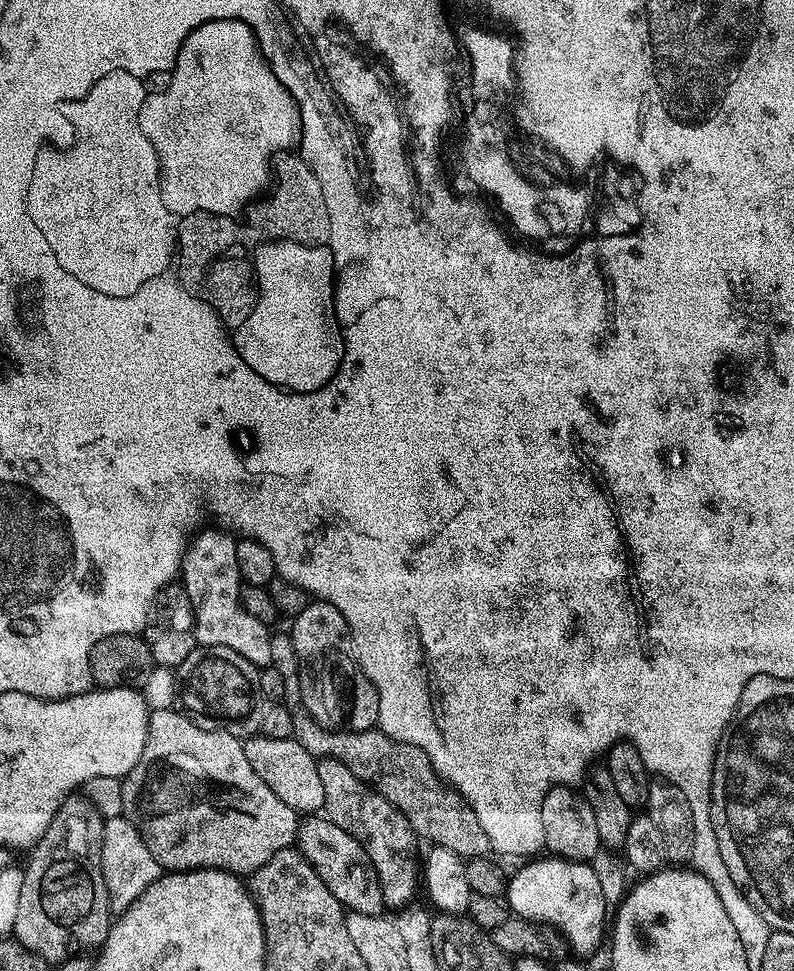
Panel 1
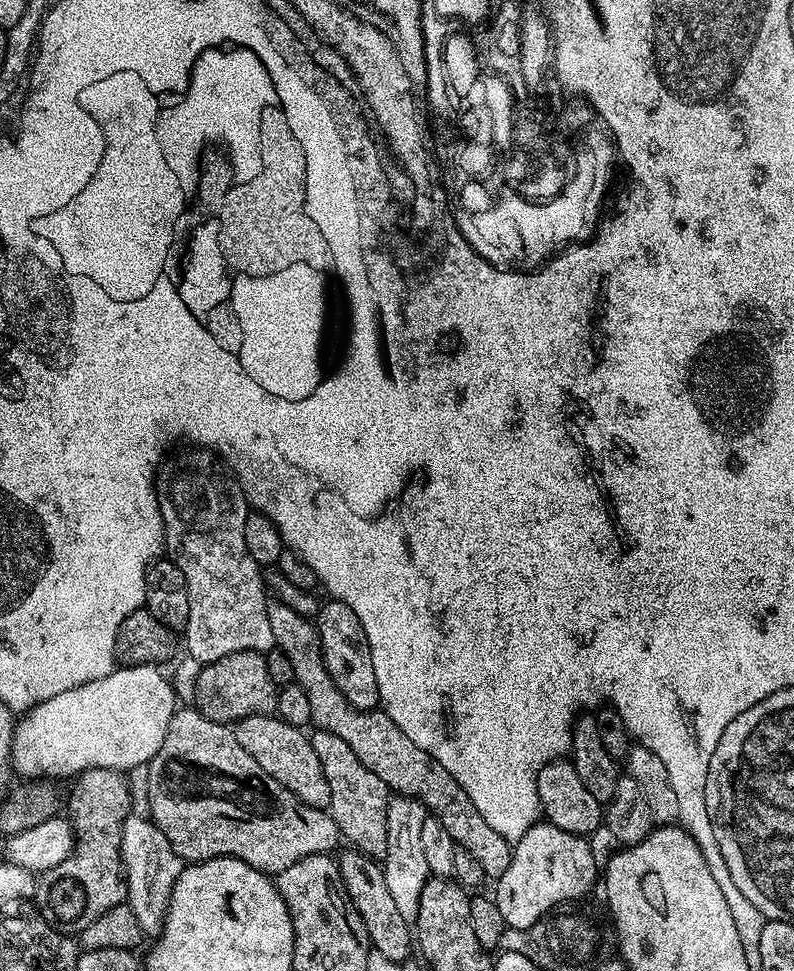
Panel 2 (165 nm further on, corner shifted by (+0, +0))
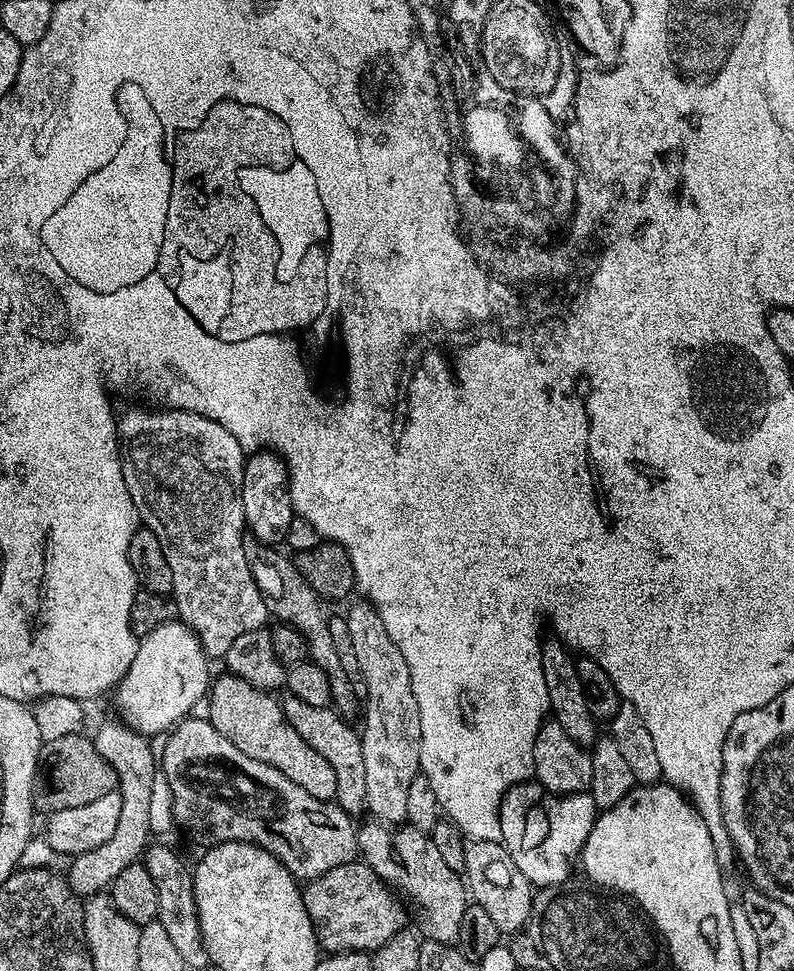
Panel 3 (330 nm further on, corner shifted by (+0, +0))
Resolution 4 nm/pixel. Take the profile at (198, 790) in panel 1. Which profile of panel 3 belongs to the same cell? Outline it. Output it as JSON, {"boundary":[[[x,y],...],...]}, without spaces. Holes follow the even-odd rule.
{"boundary":[[[185,718],[167,733],[164,744],[164,756],[159,757],[158,768],[162,780],[168,783],[168,792],[172,795],[172,816],[188,832],[193,832],[200,840],[208,840],[209,845],[226,842],[246,842],[264,848],[297,881],[307,882],[334,870],[334,866],[351,864],[357,859],[360,843],[356,840],[358,831],[353,817],[343,812],[333,801],[319,800],[306,794],[302,786],[294,786],[286,774],[242,754],[234,742],[222,738],[209,720]]]}

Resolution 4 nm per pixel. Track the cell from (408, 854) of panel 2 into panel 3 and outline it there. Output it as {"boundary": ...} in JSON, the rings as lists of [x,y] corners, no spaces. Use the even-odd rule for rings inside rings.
{"boundary":[[[361,602],[352,604],[346,611],[348,629],[350,630],[350,646],[354,650],[354,658],[358,662],[359,679],[364,680],[364,688],[368,691],[368,701],[363,701],[364,728],[360,732],[362,742],[362,758],[366,758],[366,802],[367,811],[382,824],[400,826],[407,821],[406,806],[410,791],[410,782],[421,775],[420,743],[422,742],[422,722],[418,718],[418,698],[414,698],[414,686],[410,682],[410,666],[408,660],[402,658],[402,650],[394,646],[394,638],[386,634],[386,626],[382,626],[382,618],[378,618],[373,604]]]}

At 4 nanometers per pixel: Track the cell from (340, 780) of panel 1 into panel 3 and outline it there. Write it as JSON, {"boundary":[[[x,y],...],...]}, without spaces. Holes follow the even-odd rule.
{"boundary":[[[291,694],[285,695],[282,700],[282,707],[290,726],[298,730],[298,735],[303,740],[314,746],[318,754],[330,762],[334,769],[334,778],[338,781],[338,790],[334,803],[350,817],[359,817],[358,814],[367,809],[366,802],[366,758],[362,758],[362,742],[360,732],[352,729],[347,724],[345,717],[337,712],[332,706],[310,706],[302,702],[302,698]]]}

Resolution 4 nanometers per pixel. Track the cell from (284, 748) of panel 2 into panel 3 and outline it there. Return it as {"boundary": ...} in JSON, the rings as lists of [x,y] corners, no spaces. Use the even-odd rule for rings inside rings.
{"boundary":[[[223,674],[211,681],[206,699],[210,702],[210,723],[222,738],[234,742],[242,754],[250,754],[250,758],[258,758],[258,762],[266,762],[266,766],[274,766],[294,786],[302,786],[306,794],[319,800],[335,801],[338,781],[334,778],[334,769],[330,762],[314,746],[305,742],[298,730],[290,726],[286,718],[281,701],[270,692],[263,692],[261,688],[250,686],[238,676]]]}

